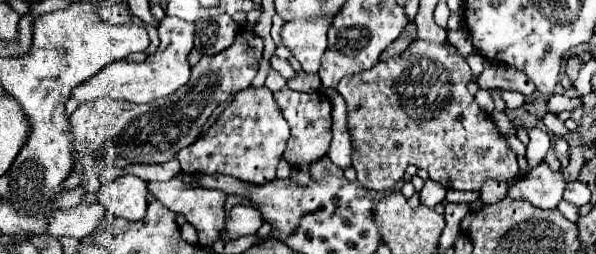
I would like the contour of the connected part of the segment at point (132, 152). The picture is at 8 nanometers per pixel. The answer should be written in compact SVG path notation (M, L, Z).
M241 31L235 43L217 55L203 55L201 61L191 67L191 79L177 89L171 97L161 97L147 105L135 105L125 101L99 101L91 109L91 101L77 107L69 117L73 139L73 161L79 165L83 181L81 187L87 193L99 191L99 175L107 167L127 167L133 163L167 163L183 147L189 147L213 109L221 105L231 93L247 89L257 75L263 55L263 39L253 31Z

